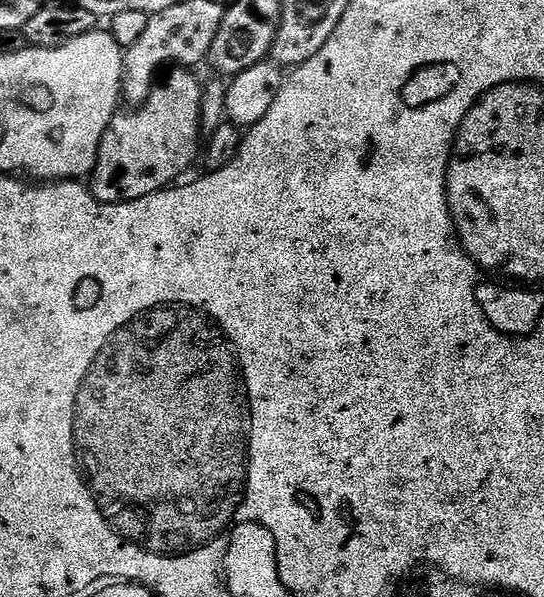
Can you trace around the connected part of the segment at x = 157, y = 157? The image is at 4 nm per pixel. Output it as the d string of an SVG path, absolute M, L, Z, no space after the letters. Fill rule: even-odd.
M176 67L169 73L172 74L164 82L161 80L153 84L150 95L141 105L129 108L129 113L117 112L116 118L102 135L96 165L90 174L90 188L96 200L102 203L126 203L142 199L146 195L154 195L158 191L175 186L183 178L180 176L191 167L192 160L195 157L197 160L202 149L202 85L201 82L196 82L196 77L192 74L195 72L187 68Z

